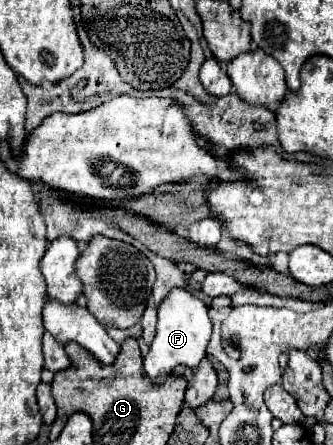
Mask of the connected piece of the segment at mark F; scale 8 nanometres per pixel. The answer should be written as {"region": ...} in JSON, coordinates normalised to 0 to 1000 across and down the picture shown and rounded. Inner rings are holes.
{"region":[[[520,647],[502,670],[477,683],[477,724],[471,751],[453,769],[453,782],[435,800],[435,836],[465,863],[489,863],[502,845],[520,840],[520,827],[562,822],[592,827],[598,813],[622,800],[622,773],[634,764],[640,728],[622,706],[622,688],[580,661],[550,647]]]}

